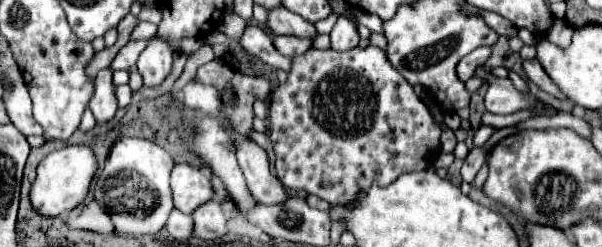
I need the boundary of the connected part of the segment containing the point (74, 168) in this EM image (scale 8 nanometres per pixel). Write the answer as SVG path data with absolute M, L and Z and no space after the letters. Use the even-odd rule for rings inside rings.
M74 144L74 146L64 146L62 150L48 154L38 164L38 174L30 190L32 206L44 216L56 216L64 210L76 208L88 196L94 174L96 174L96 156L90 146Z

